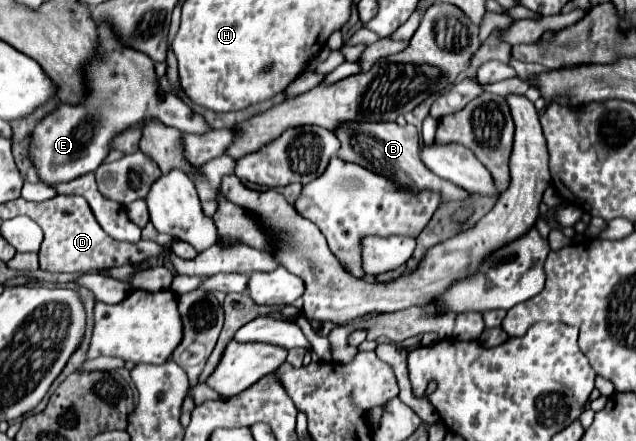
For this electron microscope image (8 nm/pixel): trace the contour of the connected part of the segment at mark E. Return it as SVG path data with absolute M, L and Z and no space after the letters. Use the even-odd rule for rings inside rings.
M97 27L97 35L97 41L103 45L101 53L93 55L93 59L89 59L89 67L85 67L89 99L79 105L57 107L55 113L45 115L31 131L27 157L43 185L55 187L57 183L67 183L85 173L97 171L97 167L111 153L113 137L147 117L153 117L183 133L201 135L209 131L205 119L193 113L175 93L161 91L153 59L133 51L131 47L121 47L121 43L113 39L113 31L109 31L109 27Z

